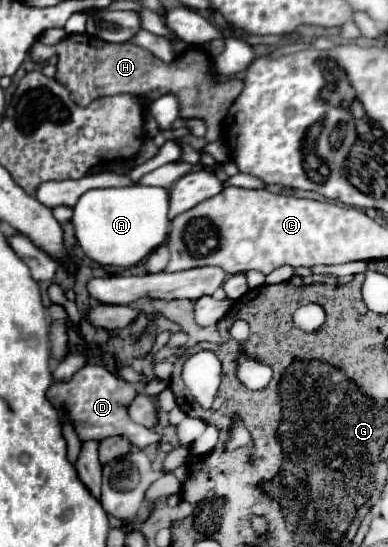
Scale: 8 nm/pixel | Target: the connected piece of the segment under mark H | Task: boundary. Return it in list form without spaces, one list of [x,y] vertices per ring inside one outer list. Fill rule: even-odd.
[[[71,34],[61,42],[47,46],[35,42],[29,50],[33,62],[47,62],[51,56],[57,56],[57,80],[71,92],[71,98],[77,106],[89,106],[99,96],[111,94],[145,94],[149,100],[159,98],[161,94],[173,92],[181,102],[181,118],[201,118],[207,122],[205,142],[215,142],[221,136],[221,120],[225,110],[237,98],[243,88],[243,80],[225,78],[215,80],[211,58],[201,46],[187,46],[173,62],[165,64],[155,58],[151,52],[143,50],[137,44],[109,44],[101,38],[89,34]]]

